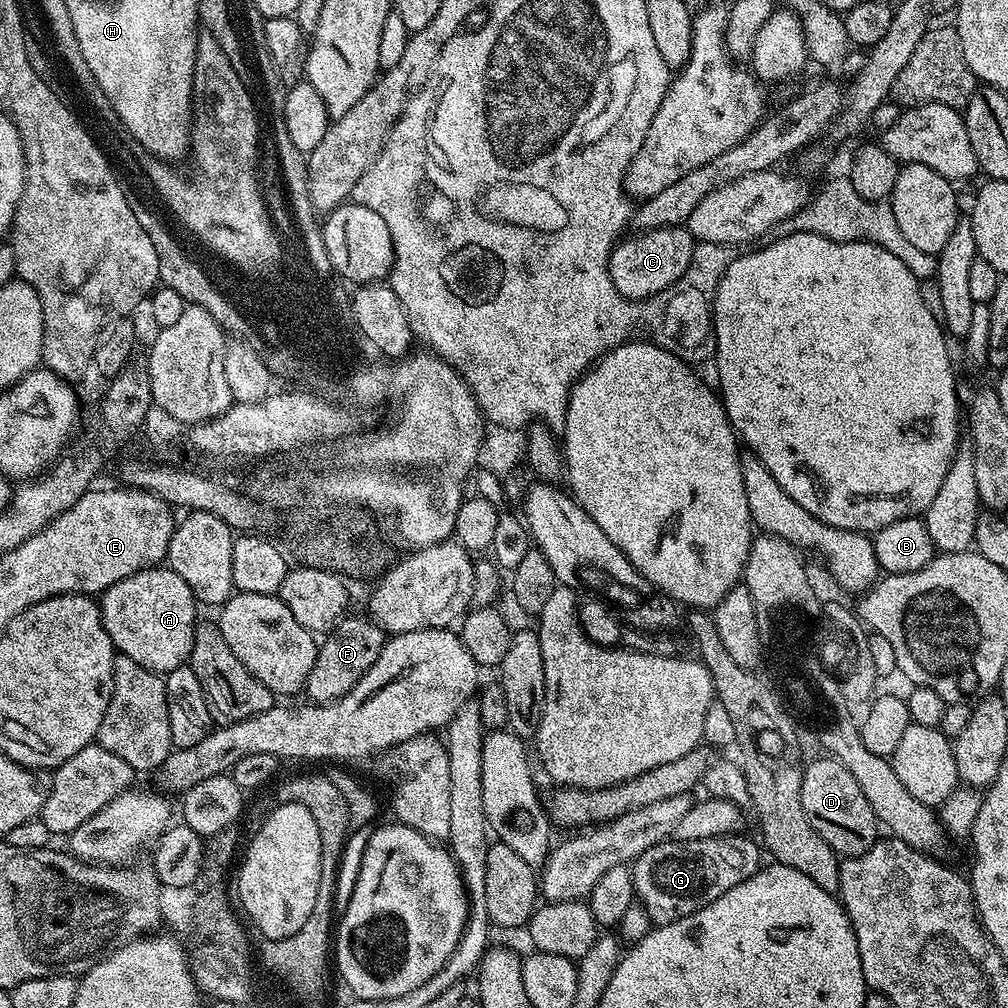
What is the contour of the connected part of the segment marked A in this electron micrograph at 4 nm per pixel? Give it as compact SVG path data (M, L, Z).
M157 566L130 574L130 578L122 578L122 582L107 588L98 603L106 634L110 634L119 655L134 658L138 666L161 674L189 663L198 623L198 601L190 586L172 568Z

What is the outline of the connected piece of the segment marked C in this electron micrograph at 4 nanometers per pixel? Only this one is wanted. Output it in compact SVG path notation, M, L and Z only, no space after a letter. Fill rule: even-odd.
M687 227L653 228L641 231L640 236L621 239L608 258L608 273L618 290L628 300L645 300L669 288L694 263L694 241Z

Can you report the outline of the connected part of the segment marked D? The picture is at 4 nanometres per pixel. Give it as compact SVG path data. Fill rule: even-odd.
M838 759L816 760L803 769L802 810L810 818L810 826L826 838L826 842L841 858L861 856L878 839L878 821L854 775Z

